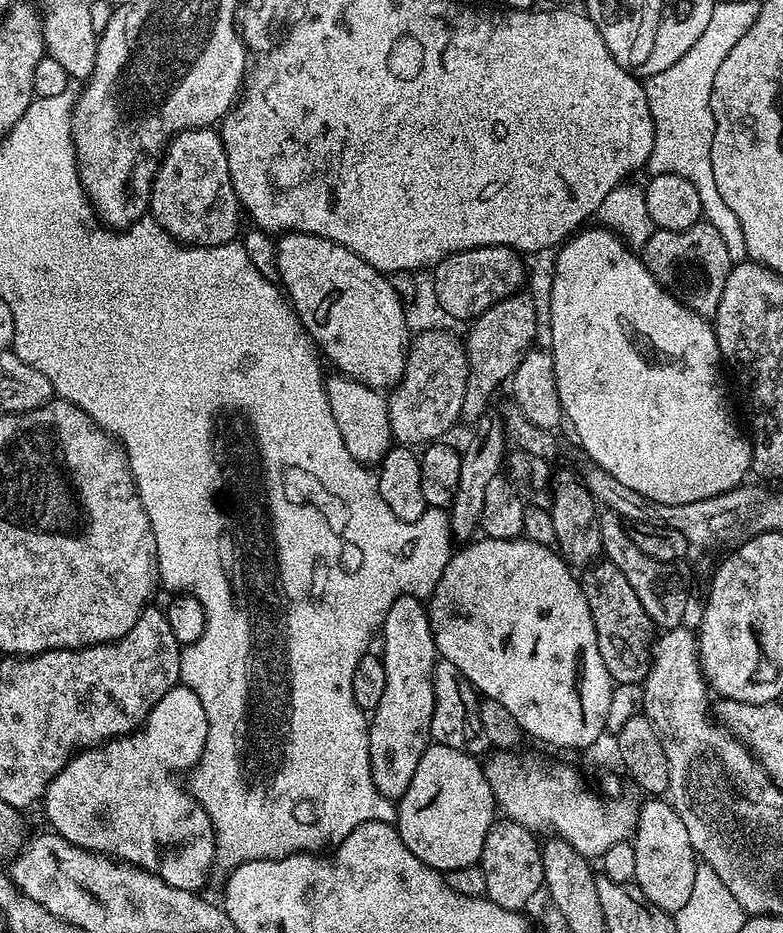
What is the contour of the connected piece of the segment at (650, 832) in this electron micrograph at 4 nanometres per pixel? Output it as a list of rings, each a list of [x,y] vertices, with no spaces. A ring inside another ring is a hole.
[[[650,798],[646,802],[640,812],[640,820],[638,816],[638,827],[634,832],[635,883],[639,884],[642,894],[646,894],[650,902],[654,902],[654,906],[665,910],[675,910],[683,906],[686,898],[690,898],[698,857],[696,851],[692,849],[690,834],[686,834],[685,824],[682,818],[678,818],[671,803],[664,798]]]

